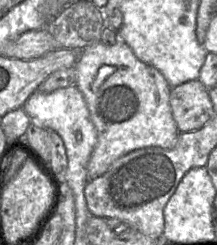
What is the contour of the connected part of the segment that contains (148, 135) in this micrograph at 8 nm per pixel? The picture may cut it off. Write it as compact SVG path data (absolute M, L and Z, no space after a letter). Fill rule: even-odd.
M118 40L114 45L106 46L99 41L88 46L79 52L74 68L76 86L85 99L91 121L97 132L97 143L87 166L88 181L105 174L113 162L134 150L146 147L173 149L177 145L180 131L170 106L172 88L159 70L140 61L126 43ZM104 65L115 67L115 72L104 82L98 82L97 74Z

